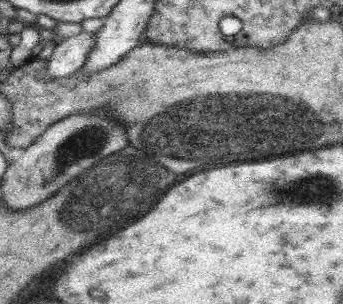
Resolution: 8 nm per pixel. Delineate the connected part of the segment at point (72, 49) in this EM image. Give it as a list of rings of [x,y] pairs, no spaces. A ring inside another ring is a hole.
[[[83,31],[57,44],[48,69],[57,78],[69,78],[82,70],[96,45],[96,33]]]

